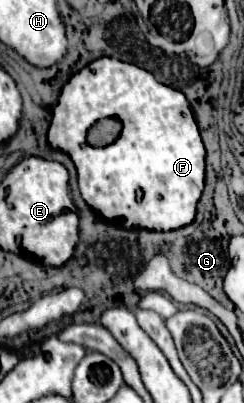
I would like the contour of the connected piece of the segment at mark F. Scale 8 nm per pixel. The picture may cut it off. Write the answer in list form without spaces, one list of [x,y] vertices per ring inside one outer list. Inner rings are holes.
[[[103,56],[103,58],[97,58],[93,60],[89,66],[85,66],[83,70],[79,70],[77,74],[73,74],[69,78],[69,82],[63,86],[61,90],[61,96],[59,96],[59,102],[53,110],[53,122],[49,126],[49,144],[53,148],[59,148],[61,152],[69,154],[71,160],[75,162],[77,166],[77,172],[79,172],[79,190],[81,190],[81,196],[83,200],[95,210],[99,212],[103,218],[107,220],[121,220],[125,218],[125,226],[127,228],[145,228],[145,230],[177,230],[177,228],[183,228],[187,224],[191,224],[195,220],[195,208],[197,208],[197,202],[201,198],[201,192],[203,192],[203,186],[205,186],[205,146],[201,142],[201,136],[199,136],[199,128],[197,128],[197,122],[195,122],[195,116],[191,112],[191,106],[187,102],[187,98],[175,90],[175,88],[169,88],[165,84],[159,84],[153,74],[149,74],[147,70],[135,66],[135,64],[129,64],[129,62],[121,62],[117,58],[109,58],[109,56]],[[109,116],[115,116],[123,122],[123,132],[121,136],[105,146],[105,148],[93,148],[87,144],[87,130],[91,128],[91,124],[95,124],[97,120],[101,118],[109,118]]]

